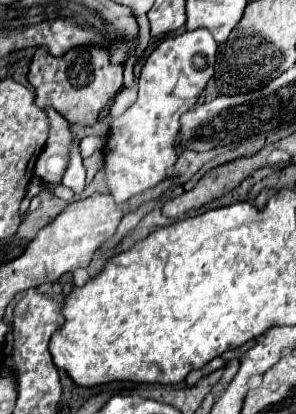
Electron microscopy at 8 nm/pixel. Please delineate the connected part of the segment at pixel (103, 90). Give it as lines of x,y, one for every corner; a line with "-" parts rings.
37,48
27,80
37,92
35,104
39,108
51,106
57,108
69,124
93,126
101,110
123,86
123,66
113,64
105,48
71,48
65,56
51,56
47,48

